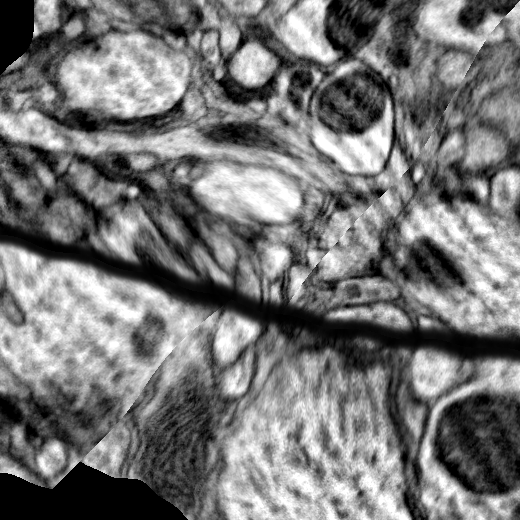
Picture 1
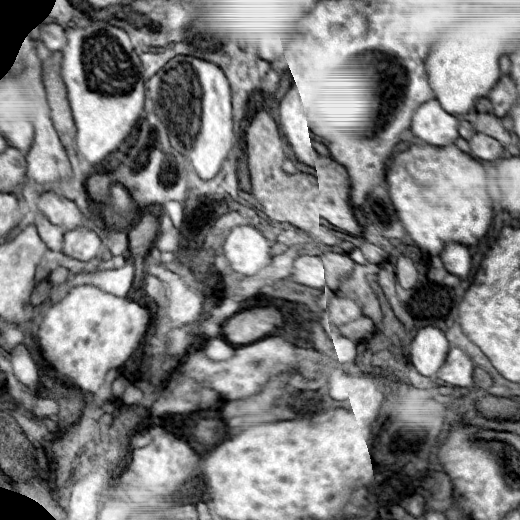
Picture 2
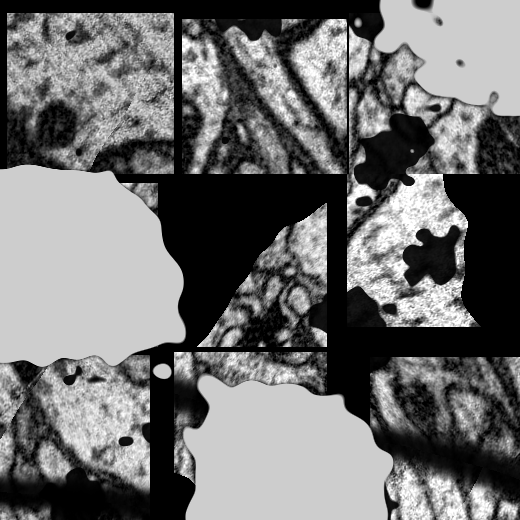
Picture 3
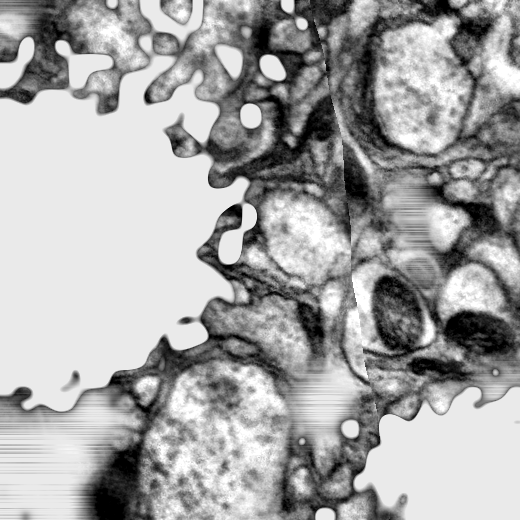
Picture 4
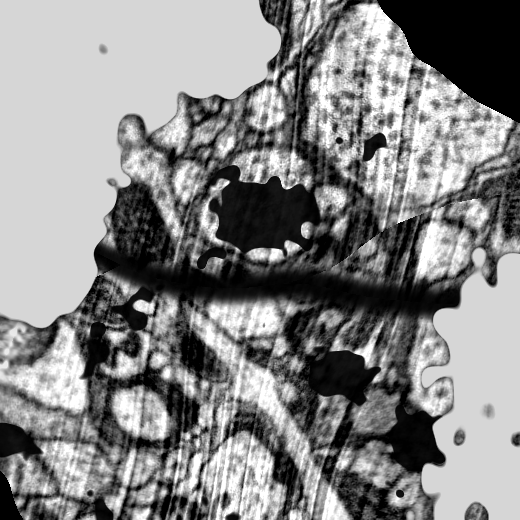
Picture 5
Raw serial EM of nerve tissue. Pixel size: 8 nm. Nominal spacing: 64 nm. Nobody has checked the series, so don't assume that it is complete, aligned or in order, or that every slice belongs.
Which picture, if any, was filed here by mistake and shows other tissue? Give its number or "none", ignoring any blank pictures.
3

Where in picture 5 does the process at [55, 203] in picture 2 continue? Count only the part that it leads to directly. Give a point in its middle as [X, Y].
[131, 474]

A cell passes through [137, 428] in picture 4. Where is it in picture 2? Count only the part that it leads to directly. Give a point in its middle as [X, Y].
[492, 125]

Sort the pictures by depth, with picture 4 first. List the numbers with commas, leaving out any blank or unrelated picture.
4, 1, 5, 2

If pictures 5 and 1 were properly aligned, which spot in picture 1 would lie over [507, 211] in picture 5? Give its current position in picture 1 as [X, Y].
[199, 410]

